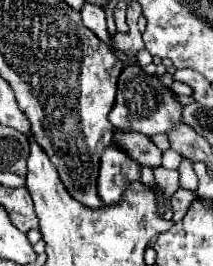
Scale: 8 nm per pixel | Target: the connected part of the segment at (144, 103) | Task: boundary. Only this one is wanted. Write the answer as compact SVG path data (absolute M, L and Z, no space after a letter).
M159 64L157 76L149 76L143 72L141 66L125 66L119 82L117 82L117 98L115 106L109 112L109 122L121 130L121 132L139 132L145 136L155 134L169 134L173 128L183 124L183 106L177 100L177 94L167 88L159 76L163 76L167 70L163 64Z

